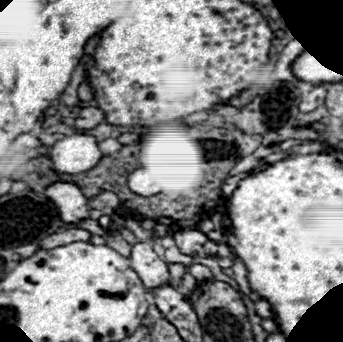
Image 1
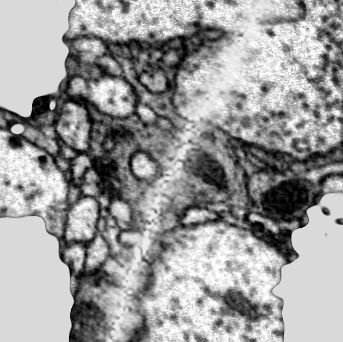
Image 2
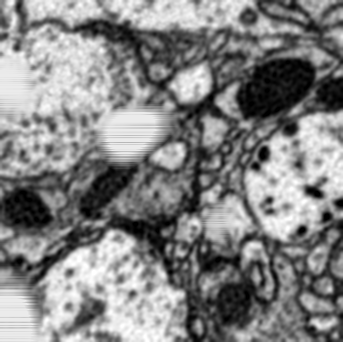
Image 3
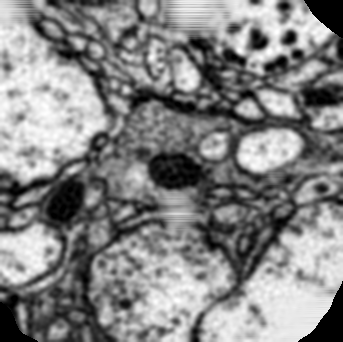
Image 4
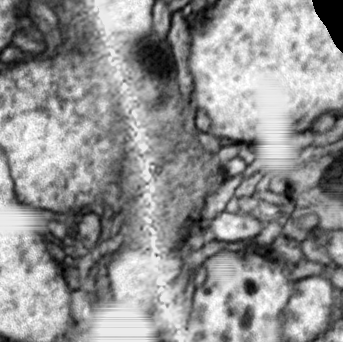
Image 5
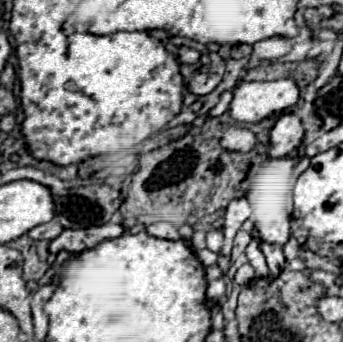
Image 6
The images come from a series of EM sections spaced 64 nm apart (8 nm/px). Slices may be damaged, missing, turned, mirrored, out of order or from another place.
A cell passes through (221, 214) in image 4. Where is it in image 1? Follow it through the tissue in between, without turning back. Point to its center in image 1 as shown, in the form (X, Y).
(89, 117)

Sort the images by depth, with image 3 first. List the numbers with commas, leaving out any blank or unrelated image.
3, 1, 2, 6, 5, 4

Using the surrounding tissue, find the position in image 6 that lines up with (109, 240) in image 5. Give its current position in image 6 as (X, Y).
(219, 96)

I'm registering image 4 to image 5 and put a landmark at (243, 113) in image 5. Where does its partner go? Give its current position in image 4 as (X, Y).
(75, 105)

